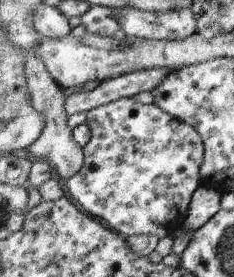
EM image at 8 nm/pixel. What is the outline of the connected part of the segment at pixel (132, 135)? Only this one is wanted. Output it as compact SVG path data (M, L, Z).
M126 97L102 106L92 109L87 114L87 121L92 128L92 142L85 146L85 164L84 168L67 181L67 186L71 196L82 205L84 211L94 217L101 219L108 224L112 229L124 235L126 238L136 235L158 236L161 239L173 234L174 230L179 226L181 221L188 216L190 206L193 204L193 196L202 185L201 167L204 165L206 156L205 139L197 127L190 123L184 122L182 119L176 118L169 111L164 110L155 102L143 104L138 102L136 98Z

